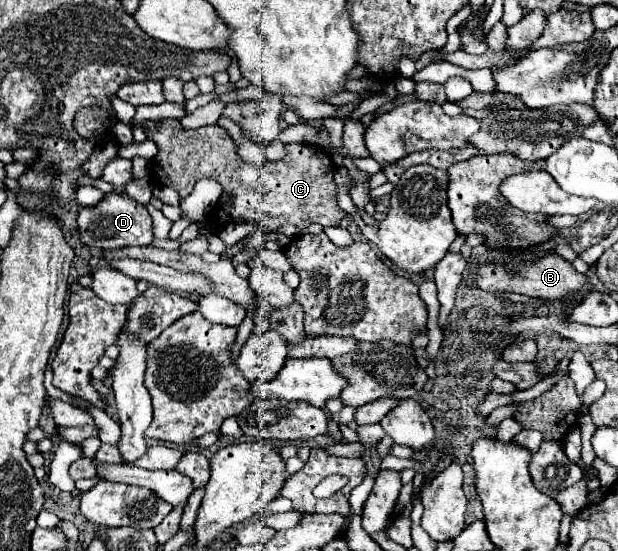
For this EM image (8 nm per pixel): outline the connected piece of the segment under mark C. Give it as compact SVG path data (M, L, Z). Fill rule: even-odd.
M157 120L157 128L149 130L145 126L147 138L155 142L157 156L153 158L153 170L155 170L155 182L161 186L171 186L179 192L179 196L189 196L195 182L201 178L217 180L225 194L233 194L233 202L221 202L215 218L231 216L231 222L263 222L267 220L269 228L279 228L281 224L321 224L321 226L337 226L339 220L345 216L345 212L339 208L335 198L335 182L333 182L333 160L323 148L315 148L309 144L289 144L287 156L279 162L267 162L263 168L245 164L237 156L235 142L221 126L203 126L203 128L191 128L185 130L179 120Z

